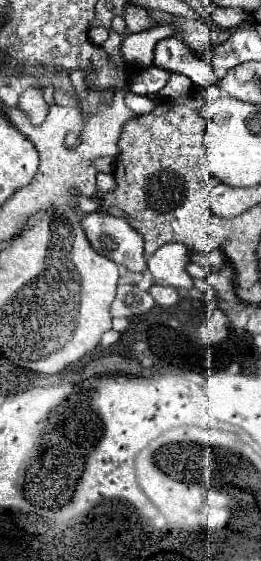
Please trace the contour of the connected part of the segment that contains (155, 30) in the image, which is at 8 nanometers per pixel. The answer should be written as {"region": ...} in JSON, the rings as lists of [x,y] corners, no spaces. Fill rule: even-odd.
{"region":[[[157,24],[153,26],[149,32],[139,32],[139,34],[131,34],[123,40],[121,52],[127,64],[139,64],[139,66],[151,66],[153,62],[153,50],[155,44],[163,38],[171,38],[179,32],[179,28],[175,24]]]}

